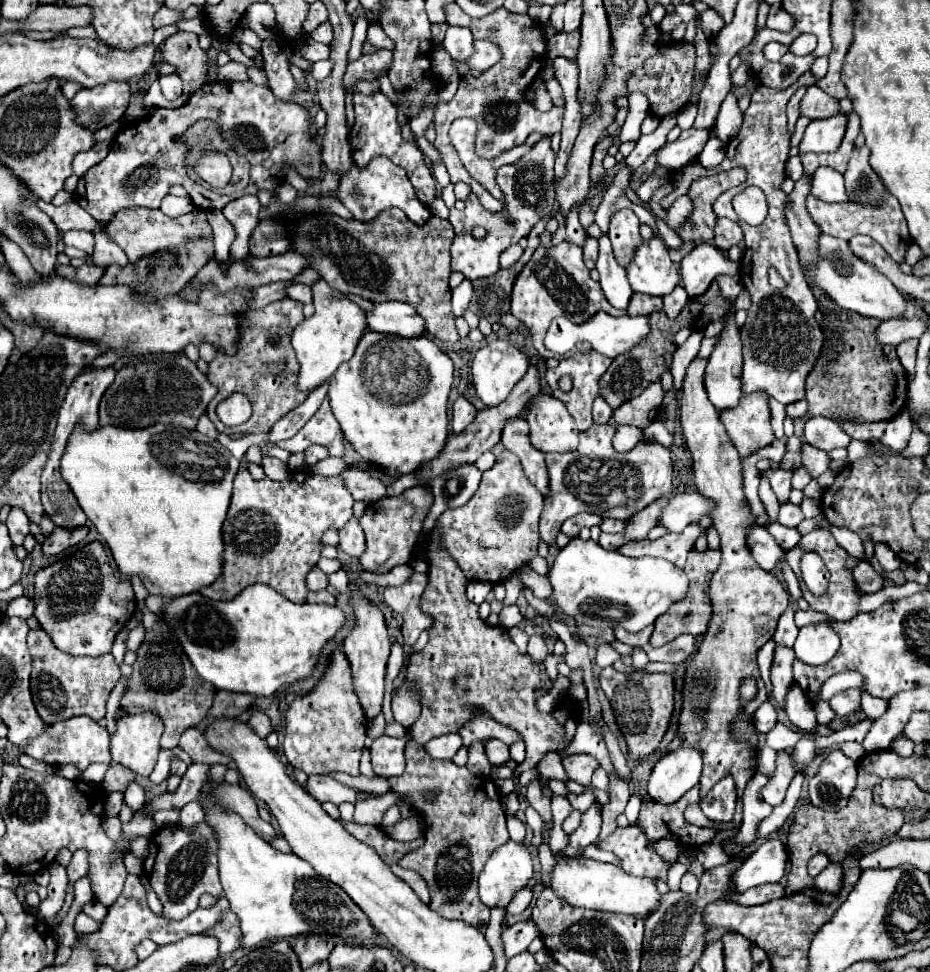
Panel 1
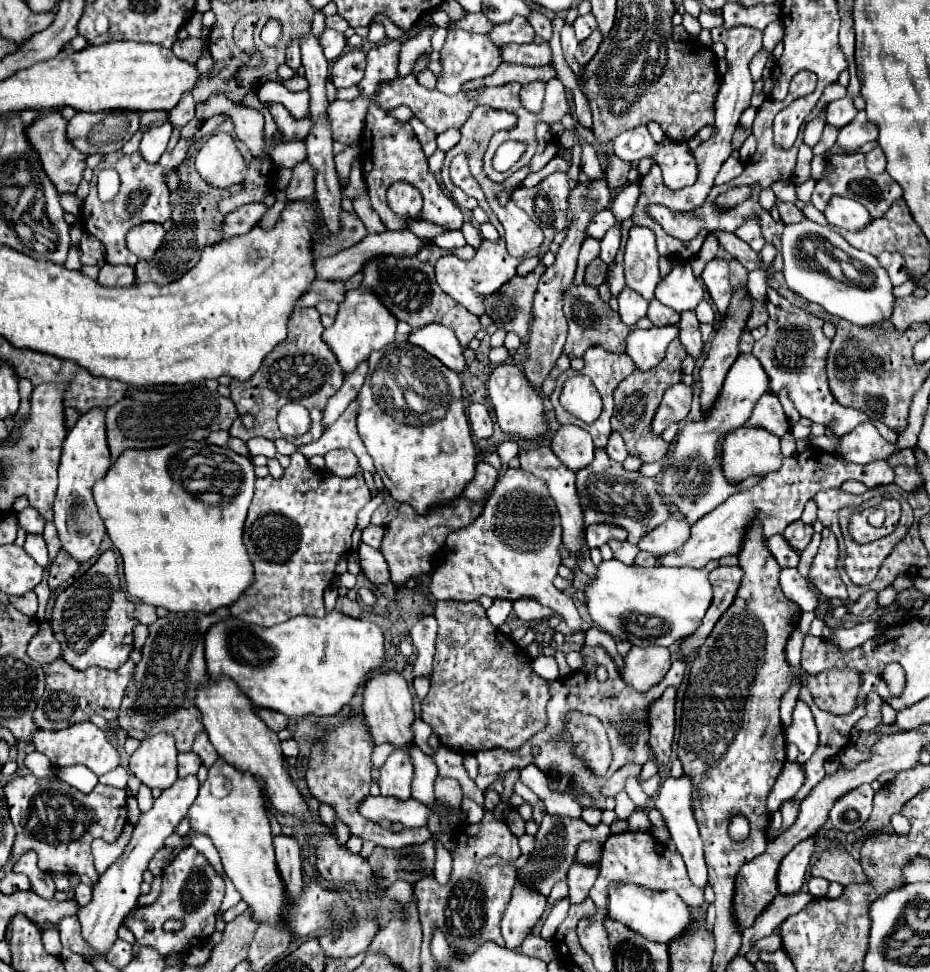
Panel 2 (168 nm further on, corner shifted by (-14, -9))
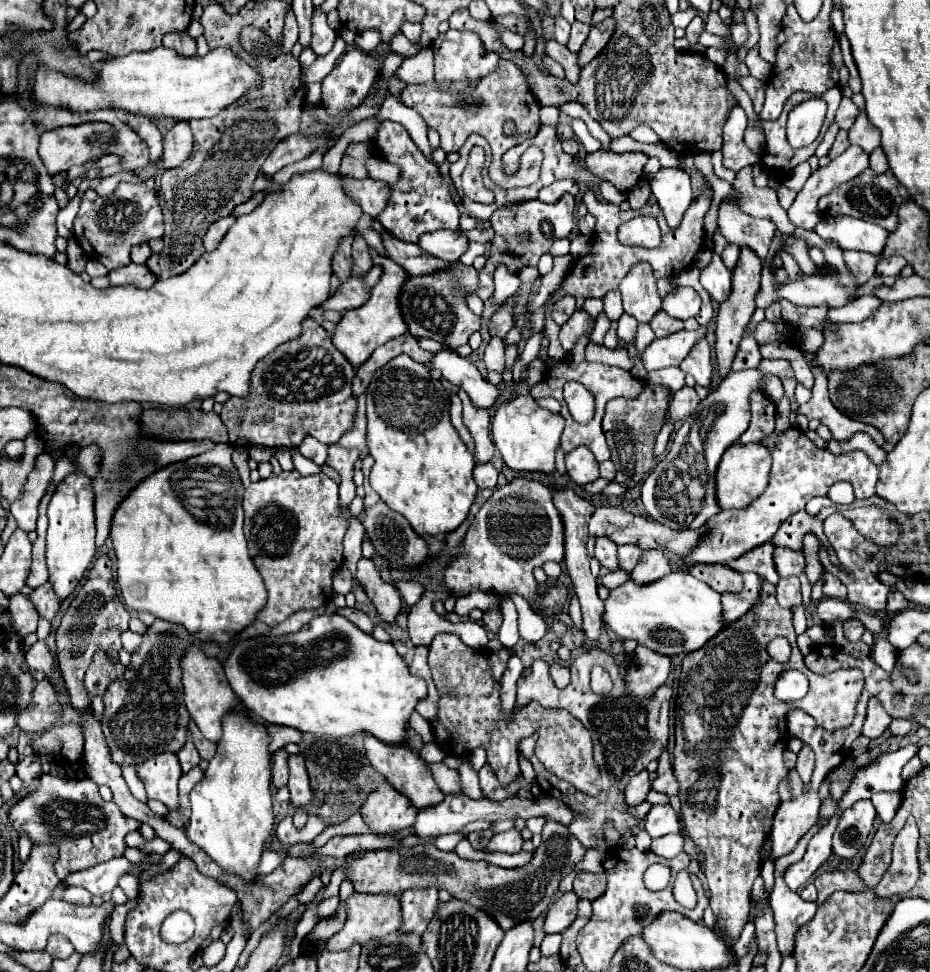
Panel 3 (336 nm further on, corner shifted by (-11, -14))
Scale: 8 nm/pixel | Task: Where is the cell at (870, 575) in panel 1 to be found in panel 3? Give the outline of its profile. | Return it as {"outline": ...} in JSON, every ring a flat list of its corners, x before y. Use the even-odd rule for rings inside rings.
{"outline":[[850,620,850,622,844,622,844,636,846,640,850,642,858,642,864,634,864,626,860,620]]}

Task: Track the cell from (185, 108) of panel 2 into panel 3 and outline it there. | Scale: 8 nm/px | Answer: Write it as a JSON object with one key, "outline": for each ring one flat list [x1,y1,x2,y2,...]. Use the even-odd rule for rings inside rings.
{"outline":[[186,122,176,124,164,138,164,170,178,168,192,152,192,130]]}

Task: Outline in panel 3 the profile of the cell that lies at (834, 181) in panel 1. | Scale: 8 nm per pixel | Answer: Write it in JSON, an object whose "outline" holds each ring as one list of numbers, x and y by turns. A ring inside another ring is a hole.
{"outline":[[836,216,836,220,822,218,814,232,822,240,834,242,840,250,860,250,876,256,882,254,888,240,888,230,850,216]]}

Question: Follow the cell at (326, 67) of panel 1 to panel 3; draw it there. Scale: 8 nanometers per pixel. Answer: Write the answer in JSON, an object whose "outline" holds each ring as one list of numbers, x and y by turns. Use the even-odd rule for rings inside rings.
{"outline":[[358,48,348,50,322,82,322,100,320,100,322,106,326,108,326,112,330,116,336,116,344,110,352,110,356,106,360,106,366,100,366,96,380,72,382,72,382,62,378,58,374,58,372,54,362,52]]}

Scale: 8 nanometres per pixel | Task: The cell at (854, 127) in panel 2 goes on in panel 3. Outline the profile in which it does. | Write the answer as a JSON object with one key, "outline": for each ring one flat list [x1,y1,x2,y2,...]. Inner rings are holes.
{"outline":[[860,112,860,116,856,118,854,126,850,128,850,142,858,144,864,152,872,152,874,148,880,146,880,130,876,130,872,124,868,126,868,118,866,112]]}

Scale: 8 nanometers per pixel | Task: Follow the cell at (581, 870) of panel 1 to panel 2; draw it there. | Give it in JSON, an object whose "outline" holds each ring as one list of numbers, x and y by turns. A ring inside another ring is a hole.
{"outline":[[611,883,607,891,607,913,611,919,641,933,655,943,669,943,681,935,693,919,689,907,679,899,675,891,653,891,635,883]]}

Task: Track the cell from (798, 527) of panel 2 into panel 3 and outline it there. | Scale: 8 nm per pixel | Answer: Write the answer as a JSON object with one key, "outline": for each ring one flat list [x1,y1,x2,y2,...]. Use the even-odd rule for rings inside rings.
{"outline":[[774,548,774,564,780,578,800,576,804,572,804,554,788,548]]}

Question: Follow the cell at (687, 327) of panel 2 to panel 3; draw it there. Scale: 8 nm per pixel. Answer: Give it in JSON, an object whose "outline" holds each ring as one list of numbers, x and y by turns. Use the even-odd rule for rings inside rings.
{"outline":[[706,340,696,344,696,350,692,350,686,356,686,360,680,364,680,370,686,374,692,374,700,386,710,388,714,380,714,368,712,368,712,358,710,358,710,346]]}

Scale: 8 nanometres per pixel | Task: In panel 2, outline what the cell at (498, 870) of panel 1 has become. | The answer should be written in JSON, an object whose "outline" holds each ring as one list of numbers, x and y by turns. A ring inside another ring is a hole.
{"outline":[[521,879,515,881,511,899,501,919,503,939,509,949,519,947,525,935,529,935,531,929,539,923,545,911,545,901,545,895,541,895,537,889,527,887]]}

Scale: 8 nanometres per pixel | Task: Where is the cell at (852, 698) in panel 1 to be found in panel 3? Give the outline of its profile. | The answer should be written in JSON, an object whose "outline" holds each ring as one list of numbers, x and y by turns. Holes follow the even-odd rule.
{"outline":[[870,698,870,702,868,702,868,714,866,714,866,722,864,722,862,734,874,740,874,738,882,736,882,734,888,730,890,722,892,722,892,718,890,718,890,714,882,708,880,700,878,700,878,698]]}

